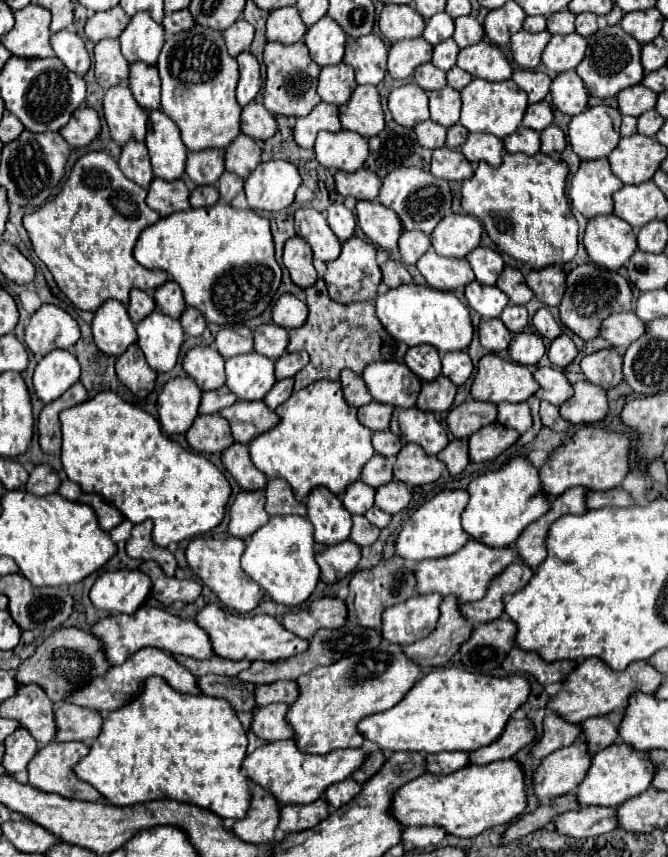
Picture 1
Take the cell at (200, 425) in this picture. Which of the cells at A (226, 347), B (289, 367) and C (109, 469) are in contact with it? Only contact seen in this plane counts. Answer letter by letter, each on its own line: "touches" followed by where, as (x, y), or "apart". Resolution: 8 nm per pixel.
A: apart
B: apart
C: touches (196, 451)

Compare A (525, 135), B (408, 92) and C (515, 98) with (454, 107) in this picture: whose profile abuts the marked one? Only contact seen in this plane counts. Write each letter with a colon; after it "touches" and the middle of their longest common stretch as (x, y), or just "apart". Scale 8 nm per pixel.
A: apart
B: touches (428, 105)
C: touches (461, 106)

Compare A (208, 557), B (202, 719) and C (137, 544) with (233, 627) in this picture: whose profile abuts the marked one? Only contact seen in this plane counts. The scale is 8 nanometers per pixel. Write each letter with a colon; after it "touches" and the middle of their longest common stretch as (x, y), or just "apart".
A: touches (233, 610)
B: apart
C: apart

